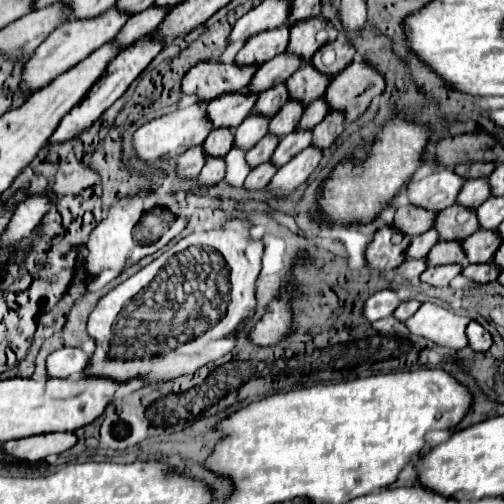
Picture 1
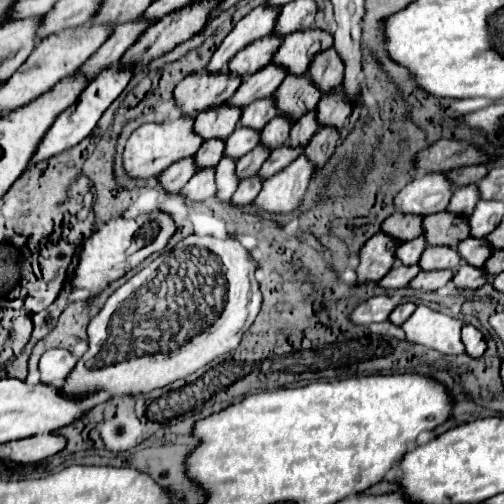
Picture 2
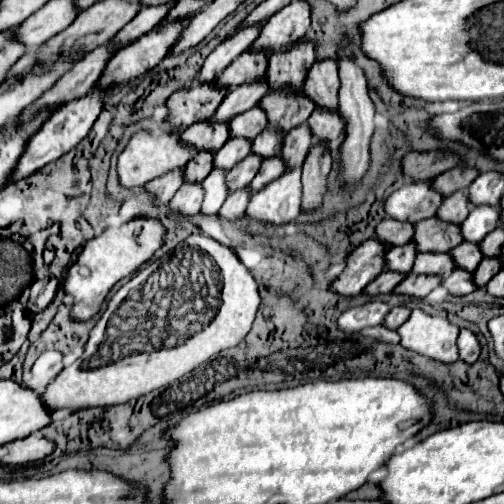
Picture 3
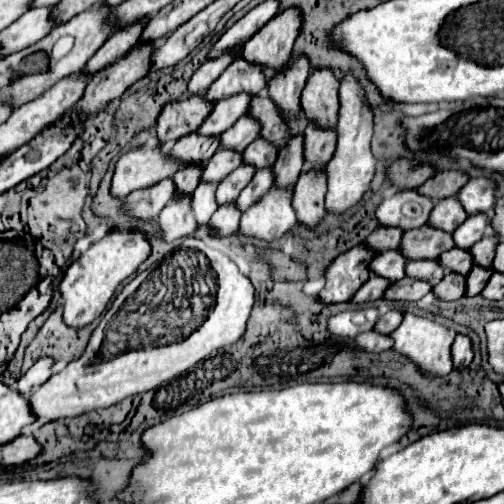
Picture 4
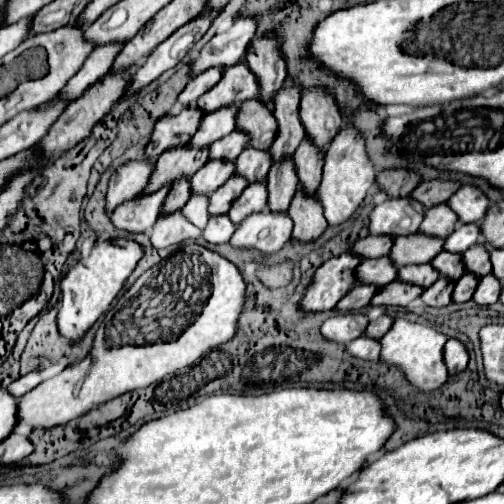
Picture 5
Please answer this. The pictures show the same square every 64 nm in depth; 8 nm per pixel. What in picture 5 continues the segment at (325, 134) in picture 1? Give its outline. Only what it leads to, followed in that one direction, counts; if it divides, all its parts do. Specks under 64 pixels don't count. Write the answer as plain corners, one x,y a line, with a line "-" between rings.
298,188
290,202
288,214
294,220
294,232
292,232
294,236
292,238
296,238
296,240
304,240
304,242
314,240
328,226
322,204
316,198
316,192
306,192
306,190

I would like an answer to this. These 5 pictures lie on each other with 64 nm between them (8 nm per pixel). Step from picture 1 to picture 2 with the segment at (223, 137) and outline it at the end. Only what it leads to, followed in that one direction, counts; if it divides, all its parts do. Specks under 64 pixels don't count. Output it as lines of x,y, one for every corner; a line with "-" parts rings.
210,138
204,140
204,144
200,146
200,150
196,152
196,162
198,166
216,166
220,162
220,158
224,156
224,148
226,148
226,140
222,138

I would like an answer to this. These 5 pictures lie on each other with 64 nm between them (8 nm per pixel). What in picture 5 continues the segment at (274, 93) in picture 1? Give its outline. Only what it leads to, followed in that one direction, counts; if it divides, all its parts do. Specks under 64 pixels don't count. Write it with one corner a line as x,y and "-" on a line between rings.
234,128
228,136
216,140
216,144
210,146
210,158
226,158
236,160
238,154
248,146
250,134
242,128

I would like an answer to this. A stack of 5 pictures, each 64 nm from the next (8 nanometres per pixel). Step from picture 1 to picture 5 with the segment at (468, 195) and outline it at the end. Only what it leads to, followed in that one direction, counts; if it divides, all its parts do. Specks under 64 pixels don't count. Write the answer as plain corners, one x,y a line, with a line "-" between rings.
436,204
432,208
426,210
426,218
420,226
420,232
428,232
430,236
440,236
440,238
448,238
454,228
458,226
458,216
456,212
446,204

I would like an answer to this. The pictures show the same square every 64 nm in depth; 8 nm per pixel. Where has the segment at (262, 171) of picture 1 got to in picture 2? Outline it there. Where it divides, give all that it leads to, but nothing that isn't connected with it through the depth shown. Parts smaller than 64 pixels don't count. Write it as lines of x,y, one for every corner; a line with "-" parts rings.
254,174
254,176
242,178
238,190
236,190
234,196
232,196
232,202
234,202
234,204
240,204
240,206
252,202
252,200
258,196
258,192
260,192
262,182
264,182
264,180
260,178
260,174

